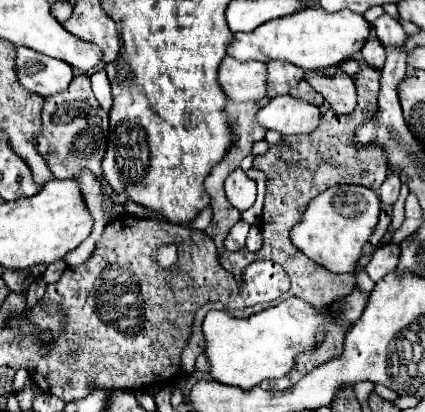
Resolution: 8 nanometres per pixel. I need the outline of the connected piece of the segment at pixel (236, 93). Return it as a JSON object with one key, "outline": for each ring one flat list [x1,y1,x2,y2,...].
{"outline":[[225,56,219,68,219,84,233,102,261,100,267,96,267,64,255,60,235,60]]}

